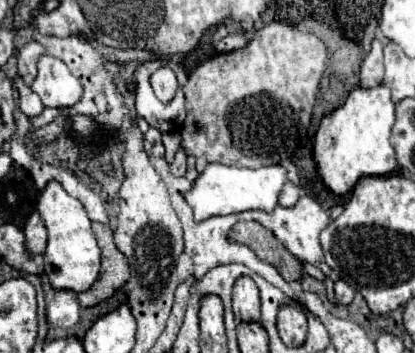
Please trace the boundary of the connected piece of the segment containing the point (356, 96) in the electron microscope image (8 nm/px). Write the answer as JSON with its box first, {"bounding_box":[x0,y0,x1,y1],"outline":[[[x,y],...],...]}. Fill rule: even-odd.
{"bounding_box":[314,84,398,194],"outline":[[[384,84],[362,90],[354,88],[344,106],[324,116],[314,136],[314,162],[326,188],[334,194],[348,194],[364,176],[388,176],[398,170],[396,152],[390,144],[394,126],[394,102]]]}

